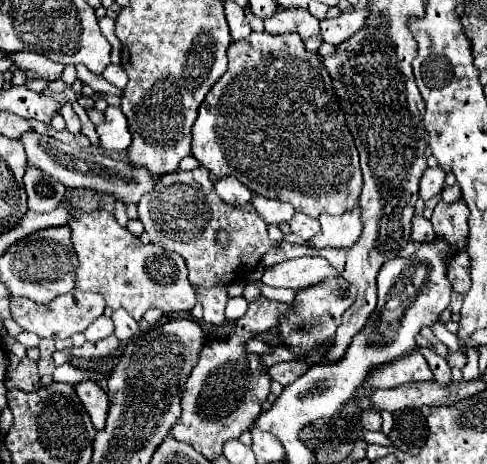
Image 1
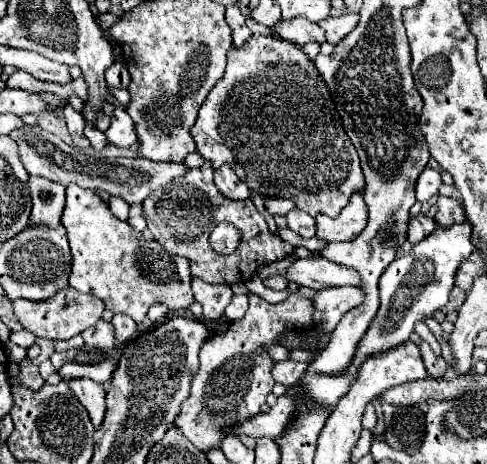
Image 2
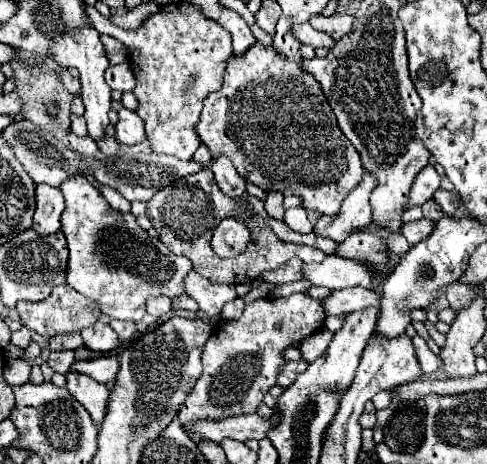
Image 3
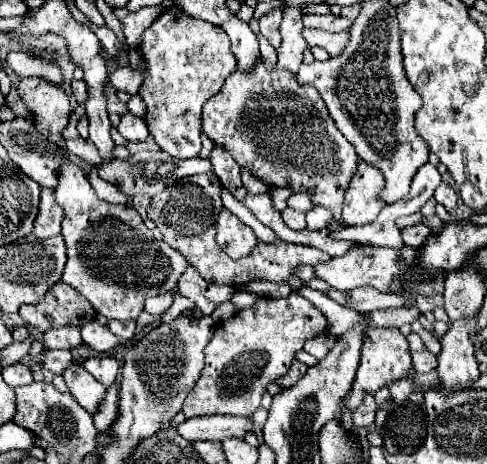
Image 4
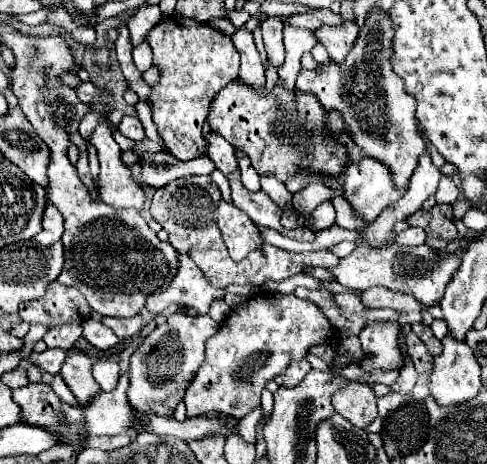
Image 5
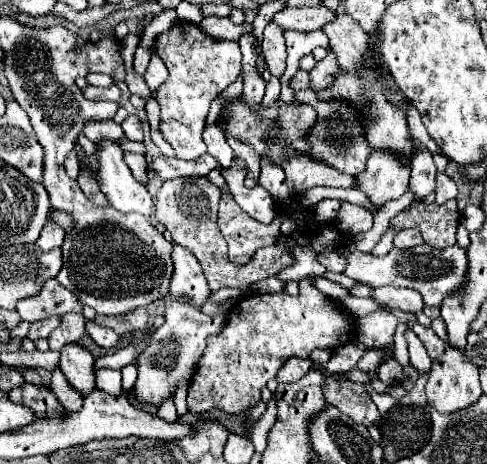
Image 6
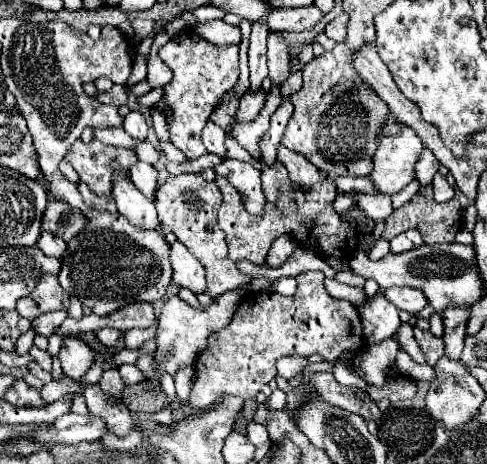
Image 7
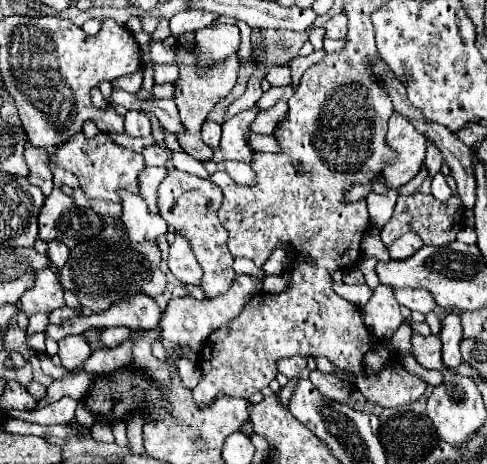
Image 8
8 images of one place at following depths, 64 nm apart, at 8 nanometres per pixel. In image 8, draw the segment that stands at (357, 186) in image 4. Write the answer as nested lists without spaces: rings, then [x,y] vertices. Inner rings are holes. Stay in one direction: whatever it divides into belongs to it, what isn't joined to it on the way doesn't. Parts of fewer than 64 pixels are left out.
[[[392,114],[390,118],[390,126],[388,126],[388,134],[386,134],[386,144],[390,148],[396,150],[396,158],[392,164],[384,164],[384,168],[380,170],[380,176],[384,178],[384,186],[386,188],[400,188],[404,184],[408,184],[420,170],[424,154],[426,154],[426,138],[424,134],[420,136],[420,132],[400,114]]]

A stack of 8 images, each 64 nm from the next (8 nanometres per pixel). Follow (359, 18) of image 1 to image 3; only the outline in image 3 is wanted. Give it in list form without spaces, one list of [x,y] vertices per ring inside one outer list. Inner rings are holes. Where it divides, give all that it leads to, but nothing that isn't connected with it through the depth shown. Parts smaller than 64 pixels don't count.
[[[350,14],[314,16],[314,18],[310,20],[310,24],[312,24],[316,30],[328,32],[328,36],[332,36],[332,40],[336,40],[336,42],[338,42],[344,34],[348,34],[348,32],[350,32],[352,22],[354,22],[354,16],[350,16]]]

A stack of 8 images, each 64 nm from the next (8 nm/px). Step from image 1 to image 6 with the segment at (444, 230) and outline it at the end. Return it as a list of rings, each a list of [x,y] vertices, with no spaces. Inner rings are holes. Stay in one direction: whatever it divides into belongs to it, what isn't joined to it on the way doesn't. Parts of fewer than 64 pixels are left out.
[[[444,172],[438,174],[438,182],[436,182],[436,204],[444,204],[452,198],[456,198],[458,188],[454,184],[452,178],[448,178]]]

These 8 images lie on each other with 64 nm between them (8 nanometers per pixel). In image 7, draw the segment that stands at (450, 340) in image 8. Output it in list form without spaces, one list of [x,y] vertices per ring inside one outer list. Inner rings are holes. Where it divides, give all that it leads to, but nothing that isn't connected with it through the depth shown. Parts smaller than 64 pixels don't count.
[[[444,308],[442,320],[444,320],[444,344],[446,354],[452,360],[460,360],[460,354],[464,350],[464,338],[466,338],[466,322],[470,316],[470,308]]]

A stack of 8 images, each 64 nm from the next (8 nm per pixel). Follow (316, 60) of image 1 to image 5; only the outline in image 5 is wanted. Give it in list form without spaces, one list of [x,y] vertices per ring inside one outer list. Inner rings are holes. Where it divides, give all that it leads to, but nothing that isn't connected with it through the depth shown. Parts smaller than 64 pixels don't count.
[[[236,78],[214,96],[206,122],[210,132],[244,152],[258,174],[274,174],[282,184],[298,170],[310,170],[312,174],[324,176],[322,184],[336,192],[330,198],[336,208],[336,224],[348,230],[366,226],[366,222],[358,222],[352,206],[342,196],[342,184],[338,180],[348,168],[348,152],[344,152],[344,144],[332,140],[332,132],[328,132],[326,126],[326,110],[318,104],[314,92],[286,90],[280,78],[272,90],[266,86],[248,88],[248,84],[242,84]]]

